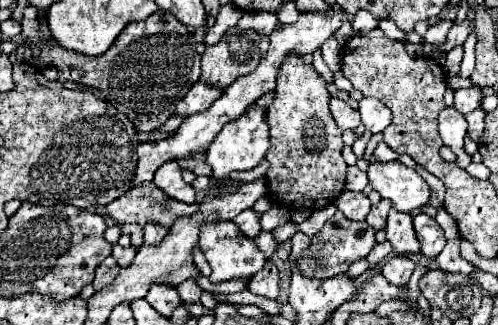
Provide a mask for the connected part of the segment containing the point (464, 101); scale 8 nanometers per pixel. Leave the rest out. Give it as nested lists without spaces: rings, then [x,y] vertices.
[[[477,87],[455,91],[455,109],[461,111],[463,115],[475,111],[479,107],[479,101],[481,101],[481,93],[479,93]]]

